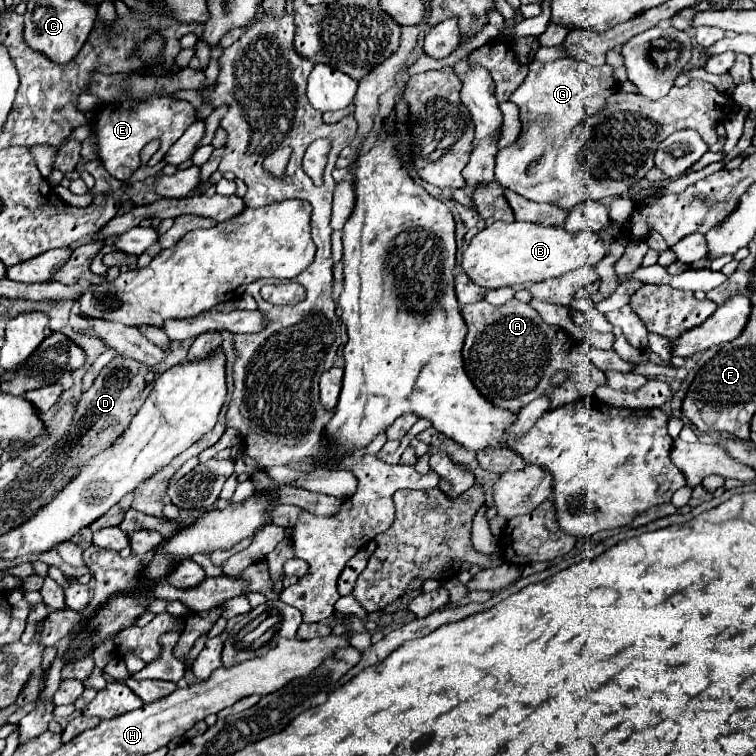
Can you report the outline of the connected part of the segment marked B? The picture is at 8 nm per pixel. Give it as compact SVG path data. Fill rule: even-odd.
M495 222L481 230L463 252L463 270L465 274L485 288L503 288L515 284L529 284L529 282L543 282L547 278L561 278L567 272L573 272L581 266L595 266L607 254L605 242L599 232L567 232L563 226L541 226L535 222Z

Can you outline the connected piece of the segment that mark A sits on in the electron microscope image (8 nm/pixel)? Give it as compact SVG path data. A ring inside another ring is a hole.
M479 300L461 308L465 324L469 328L463 344L465 372L475 388L491 400L497 408L505 408L519 414L523 406L539 396L551 396L551 408L559 408L575 402L577 398L593 394L605 384L605 374L597 374L597 384L575 384L577 374L567 374L561 384L553 384L553 376L561 370L551 370L551 340L559 342L565 332L557 326L549 326L541 316L521 300L511 300L505 306L491 306L487 300ZM555 330L555 332L553 332Z

